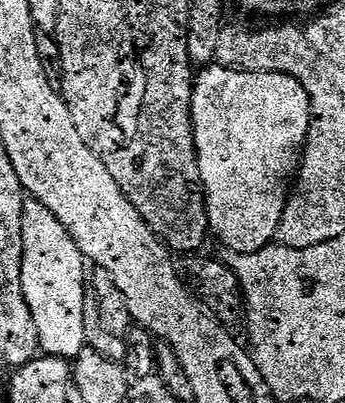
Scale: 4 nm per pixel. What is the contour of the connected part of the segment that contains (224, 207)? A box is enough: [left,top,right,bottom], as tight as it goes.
[191,62,311,254]

